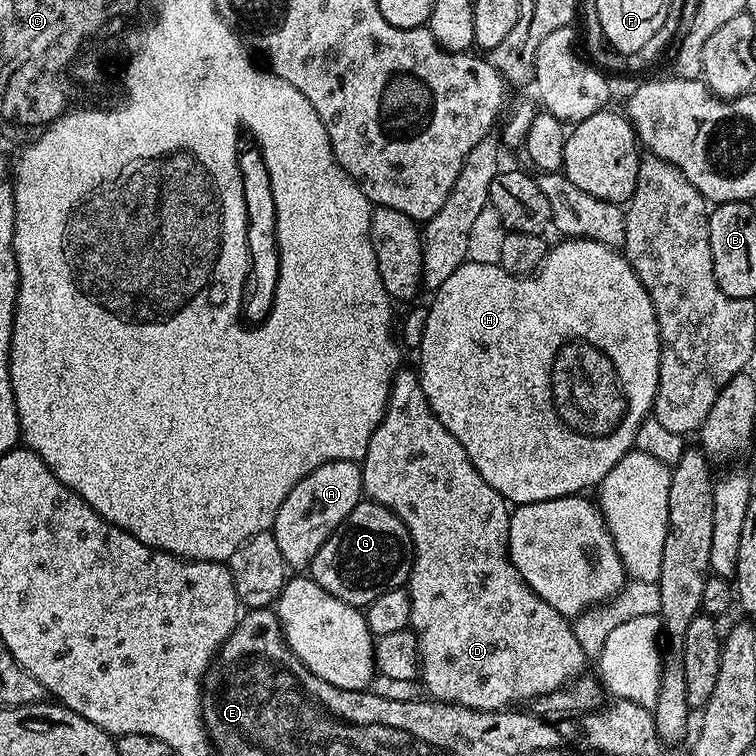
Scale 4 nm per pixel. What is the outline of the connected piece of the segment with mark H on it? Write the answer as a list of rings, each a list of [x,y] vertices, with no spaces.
[[[564,238],[559,242],[561,244],[553,243],[549,247],[547,258],[535,274],[513,274],[507,272],[505,268],[501,268],[499,263],[492,262],[492,264],[483,264],[482,261],[475,260],[475,258],[469,259],[462,266],[458,266],[458,270],[454,270],[454,274],[450,274],[450,278],[446,278],[446,282],[442,282],[442,286],[435,289],[433,296],[436,297],[433,298],[432,304],[429,303],[427,305],[428,317],[426,318],[425,332],[422,334],[422,342],[418,349],[418,355],[420,355],[418,375],[422,390],[426,394],[426,402],[430,402],[430,410],[434,410],[438,422],[442,422],[442,426],[446,426],[446,430],[450,430],[450,434],[454,434],[454,438],[458,438],[458,442],[462,442],[462,450],[466,450],[470,462],[474,462],[478,474],[482,474],[482,478],[486,478],[486,482],[490,482],[490,486],[494,486],[494,490],[498,490],[498,494],[502,494],[504,499],[512,506],[533,504],[534,502],[553,500],[554,498],[562,498],[563,496],[584,494],[589,491],[587,488],[595,489],[599,485],[600,480],[606,478],[606,474],[610,474],[610,470],[614,470],[614,466],[618,466],[620,459],[627,452],[633,451],[636,435],[638,434],[638,426],[642,426],[642,422],[649,419],[652,403],[658,390],[658,374],[660,373],[660,331],[658,330],[658,318],[654,310],[654,302],[650,302],[650,294],[646,290],[646,286],[642,286],[638,274],[634,274],[634,270],[624,256],[623,251],[606,246],[602,242],[594,242],[593,240]]]

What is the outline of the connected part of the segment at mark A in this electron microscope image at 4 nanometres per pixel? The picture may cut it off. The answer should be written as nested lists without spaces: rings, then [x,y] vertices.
[[[335,460],[318,466],[290,494],[278,510],[270,529],[277,540],[287,567],[292,570],[304,570],[311,565],[314,554],[336,532],[336,528],[358,506],[364,496],[364,483],[360,473],[360,464],[355,460]]]

